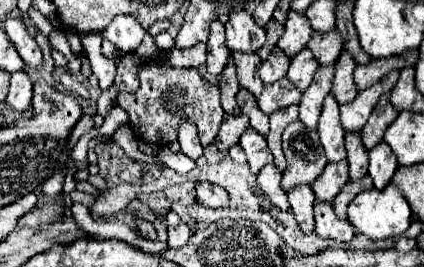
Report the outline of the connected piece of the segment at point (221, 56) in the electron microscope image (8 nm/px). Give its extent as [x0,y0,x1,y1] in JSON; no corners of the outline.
[206,21,230,75]

